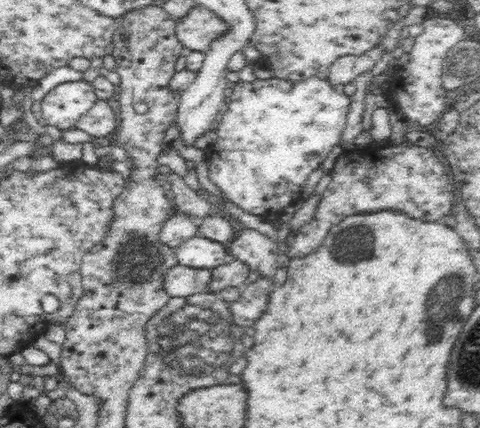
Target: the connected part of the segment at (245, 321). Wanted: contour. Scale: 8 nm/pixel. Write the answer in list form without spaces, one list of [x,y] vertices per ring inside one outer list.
[[[261,277],[255,282],[242,286],[240,298],[229,303],[231,320],[236,326],[252,327],[261,317],[268,304],[269,292],[275,284],[270,278]]]

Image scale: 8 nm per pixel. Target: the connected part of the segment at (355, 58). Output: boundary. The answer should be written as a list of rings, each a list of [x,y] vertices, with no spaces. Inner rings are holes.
[[[378,45],[372,51],[362,55],[345,55],[332,63],[327,73],[328,82],[337,88],[352,82],[360,74],[372,70],[383,54],[383,49]]]

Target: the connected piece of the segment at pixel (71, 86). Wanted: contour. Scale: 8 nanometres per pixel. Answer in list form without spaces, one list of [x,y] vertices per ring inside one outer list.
[[[74,81],[60,83],[48,91],[40,101],[44,124],[51,124],[61,131],[76,127],[76,121],[97,101],[92,83]]]

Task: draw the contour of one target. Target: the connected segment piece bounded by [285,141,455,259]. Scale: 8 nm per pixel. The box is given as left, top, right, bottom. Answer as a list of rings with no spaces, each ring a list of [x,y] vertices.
[[[410,141],[397,145],[358,147],[337,156],[331,169],[332,180],[316,205],[310,222],[299,228],[285,251],[290,259],[302,258],[317,249],[333,226],[352,214],[370,214],[380,210],[395,210],[414,220],[438,222],[452,212],[454,180],[446,163],[432,148]]]

